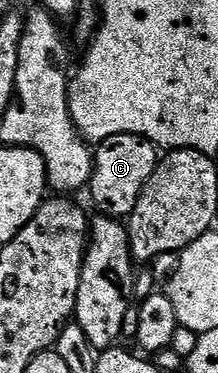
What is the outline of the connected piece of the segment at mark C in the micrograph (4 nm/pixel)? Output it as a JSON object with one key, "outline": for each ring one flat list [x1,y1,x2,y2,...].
{"outline":[[117,134,98,141,93,152,93,171,89,193,107,218,127,218,134,210,138,196,161,159,160,149,150,140,133,134]]}

